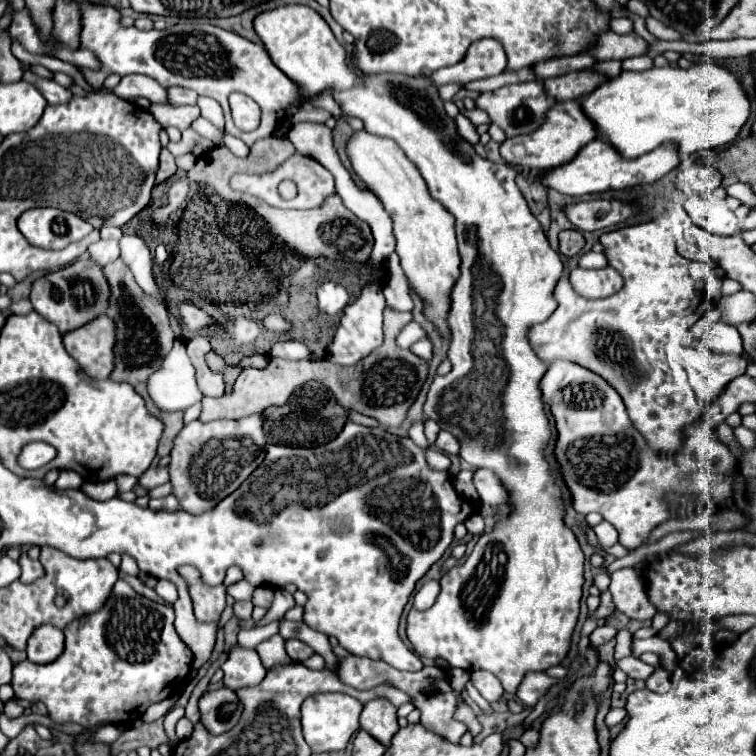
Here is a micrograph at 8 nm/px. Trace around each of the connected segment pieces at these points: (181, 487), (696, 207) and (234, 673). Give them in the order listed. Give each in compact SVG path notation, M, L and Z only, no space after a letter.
M261 413L237 421L193 421L183 427L171 451L169 473L173 495L185 511L193 515L203 513L233 493L263 463L265 455L267 441Z
M693 195L685 201L685 211L695 225L703 227L711 235L729 237L739 229L739 221L733 211L729 211L721 201L711 195Z
M235 645L229 653L229 659L221 665L225 677L223 683L227 689L243 689L259 685L265 677L265 667L261 665L261 659L255 649L243 649Z

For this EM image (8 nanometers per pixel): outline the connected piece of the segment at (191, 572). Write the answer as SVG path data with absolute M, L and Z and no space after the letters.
M189 565L180 566L178 571L189 584L195 617L199 621L219 621L225 609L225 597L227 597L225 585L217 587L205 585L201 581L199 571Z

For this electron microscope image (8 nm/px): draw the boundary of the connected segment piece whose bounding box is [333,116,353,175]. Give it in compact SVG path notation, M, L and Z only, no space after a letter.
M346 116L337 121L335 127L333 128L333 140L336 151L346 169L349 170L353 175L353 171L351 171L351 163L349 158L347 157L347 153L345 151L345 141L349 138L349 135L353 132L352 127L345 121Z

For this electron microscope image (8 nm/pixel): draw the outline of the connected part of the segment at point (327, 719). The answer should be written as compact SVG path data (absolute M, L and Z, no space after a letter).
M319 693L307 697L301 707L301 725L303 737L313 753L331 753L343 751L349 739L359 731L359 715L363 711L363 703L345 693Z

